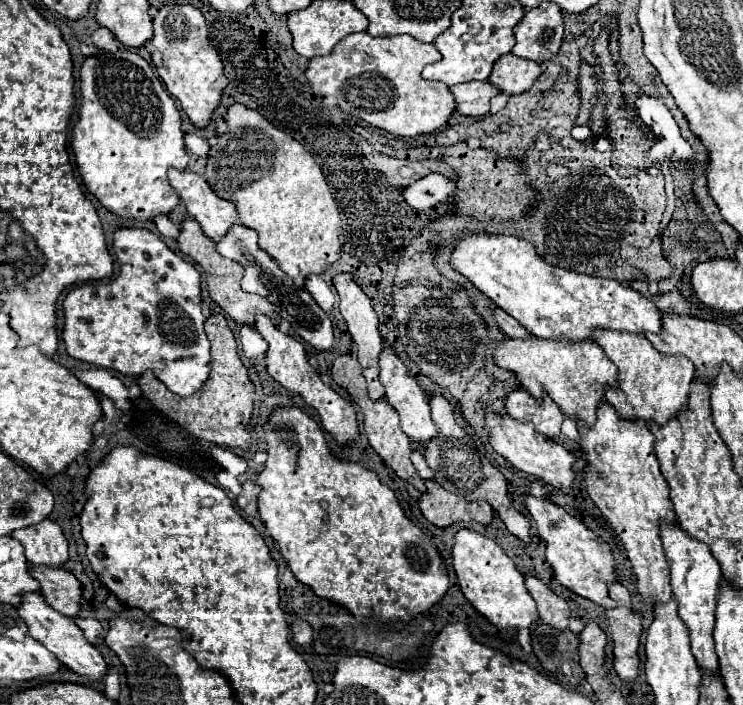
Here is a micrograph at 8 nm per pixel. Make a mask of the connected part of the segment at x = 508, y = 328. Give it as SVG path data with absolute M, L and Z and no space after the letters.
M493 307L493 317L497 321L497 327L507 335L507 337L527 337L531 335L525 327L519 327L519 323L515 323L515 319L511 319L511 315L507 315L503 309Z

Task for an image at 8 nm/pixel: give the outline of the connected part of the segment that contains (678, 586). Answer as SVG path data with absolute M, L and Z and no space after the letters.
M663 521L661 541L665 547L667 559L671 563L671 589L679 601L679 617L689 627L691 649L697 659L697 665L701 671L719 673L719 663L717 663L715 643L713 643L713 627L715 627L715 595L719 589L721 567L719 567L717 559L711 555L709 547L701 541L691 539L679 527L679 523L665 523Z

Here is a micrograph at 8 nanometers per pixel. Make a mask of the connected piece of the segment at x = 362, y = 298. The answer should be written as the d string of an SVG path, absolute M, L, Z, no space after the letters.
M335 275L333 277L333 285L339 293L339 311L347 323L347 331L351 333L353 337L353 343L355 343L355 349L357 349L357 359L359 359L359 365L361 365L361 371L363 371L363 377L367 379L367 393L369 393L369 399L371 401L379 401L385 397L385 391L383 391L383 385L379 383L379 353L383 351L385 343L379 335L379 329L377 329L377 315L373 311L373 305L371 305L371 299L361 291L361 287L353 281L351 275Z

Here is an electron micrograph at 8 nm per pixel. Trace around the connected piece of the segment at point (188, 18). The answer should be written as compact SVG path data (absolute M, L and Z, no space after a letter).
M167 5L157 11L153 27L155 35L147 45L147 49L157 67L159 79L165 83L167 91L175 99L179 99L191 123L199 129L207 127L223 95L223 91L219 89L219 77L223 75L223 61L207 39L207 25L201 11L195 9L193 5Z

